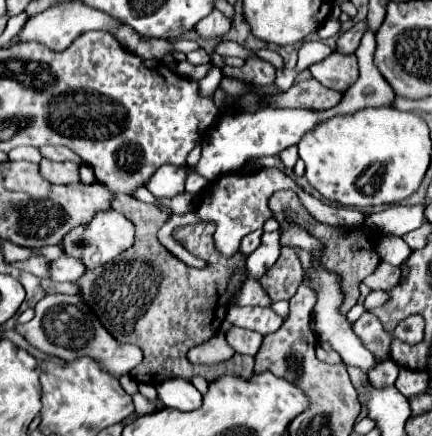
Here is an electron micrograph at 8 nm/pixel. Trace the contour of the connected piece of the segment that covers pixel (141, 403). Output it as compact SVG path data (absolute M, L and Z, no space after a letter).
M139 392L132 396L133 403L135 406L136 414L139 417L143 415L147 415L149 413L153 413L153 411L164 408L163 404L156 398L154 401L149 401L145 397L142 396Z

